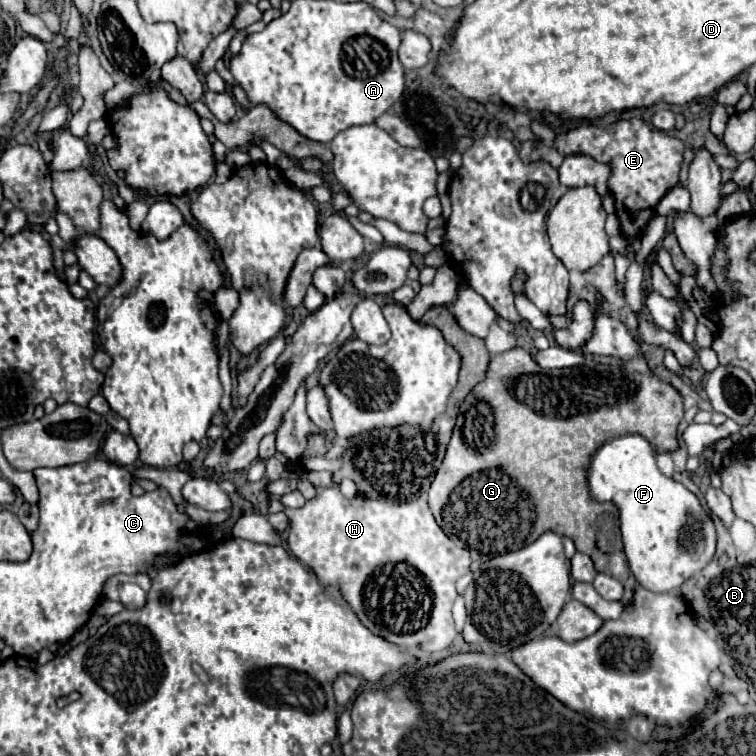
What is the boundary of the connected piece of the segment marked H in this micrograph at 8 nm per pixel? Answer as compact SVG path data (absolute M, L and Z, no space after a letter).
M332 485L306 501L300 509L286 509L290 519L288 547L300 563L310 567L320 583L338 585L358 619L376 635L396 643L402 649L420 647L424 651L442 651L456 637L452 603L456 599L456 581L470 571L468 549L454 545L434 521L428 503L418 499L404 505L364 499L362 495L346 499L338 485Z

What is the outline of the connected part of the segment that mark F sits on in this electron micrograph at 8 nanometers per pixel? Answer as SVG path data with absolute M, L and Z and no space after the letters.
M620 435L604 445L598 447L598 451L590 457L588 465L588 489L594 501L608 501L614 503L620 511L620 529L622 529L622 541L624 541L624 553L632 575L636 581L654 593L674 591L678 589L686 579L702 571L714 557L716 551L716 527L712 517L702 509L698 497L688 491L680 481L674 481L672 477L666 477L654 459L654 447L642 437L642 435Z

